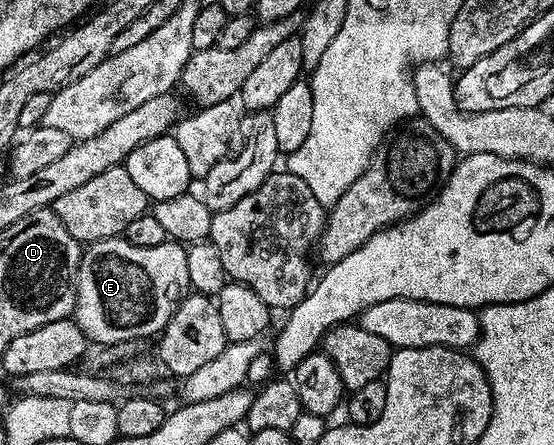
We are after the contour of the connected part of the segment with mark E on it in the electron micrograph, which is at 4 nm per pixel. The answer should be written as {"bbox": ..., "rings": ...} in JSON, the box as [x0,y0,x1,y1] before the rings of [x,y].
{"bbox":[71,236,191,347],"rings":[[[124,236],[88,243],[82,249],[81,263],[77,269],[75,279],[77,303],[71,317],[79,324],[79,328],[89,338],[90,343],[98,347],[114,346],[124,342],[136,343],[137,338],[152,339],[160,335],[179,303],[191,290],[187,280],[185,252],[186,247],[182,243],[172,240],[155,244],[155,248],[139,248],[127,241]]]}

